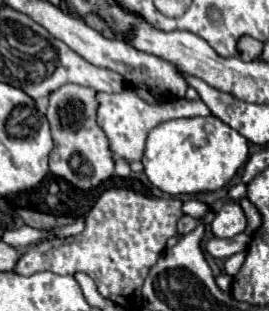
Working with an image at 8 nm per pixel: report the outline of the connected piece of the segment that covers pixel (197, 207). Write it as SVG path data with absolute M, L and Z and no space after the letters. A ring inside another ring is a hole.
M188 200L188 202L182 204L182 212L188 214L188 216L194 216L194 218L204 216L206 210L208 210L208 206L202 204L202 202L198 202L198 200Z

